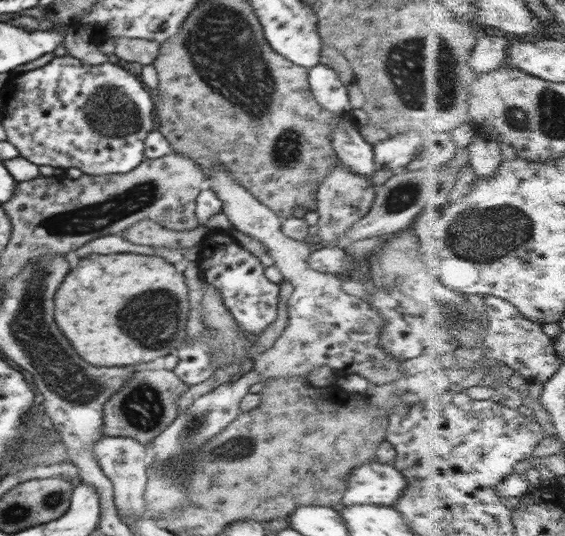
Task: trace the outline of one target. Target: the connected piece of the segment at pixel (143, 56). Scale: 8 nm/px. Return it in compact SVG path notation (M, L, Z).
M113 38L115 43L115 55L121 60L141 64L152 65L160 52L160 43L151 42L141 38Z

